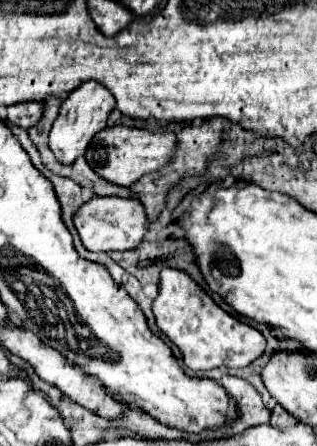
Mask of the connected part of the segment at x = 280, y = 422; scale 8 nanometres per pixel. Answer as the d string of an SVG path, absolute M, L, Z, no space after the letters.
M275 405L273 407L273 415L271 415L271 425L273 427L279 427L279 429L285 429L285 427L291 427L295 425L297 419L293 415L289 415L281 405Z

